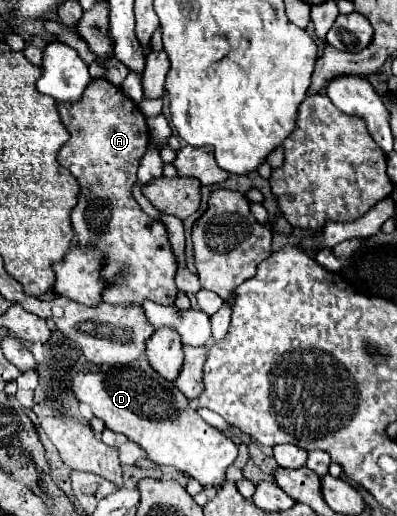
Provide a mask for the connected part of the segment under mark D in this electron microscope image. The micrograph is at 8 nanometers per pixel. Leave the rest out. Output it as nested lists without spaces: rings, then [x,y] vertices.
[[[142,355],[130,365],[114,365],[110,371],[100,371],[100,373],[74,373],[68,381],[68,387],[72,393],[78,397],[78,401],[90,405],[92,413],[104,421],[104,425],[110,431],[124,433],[130,441],[138,443],[146,455],[156,463],[156,465],[172,465],[178,471],[198,479],[204,487],[206,485],[222,485],[226,467],[236,459],[238,449],[236,445],[218,429],[210,427],[194,409],[194,405],[178,391],[176,385],[168,383],[162,379],[158,373],[152,371],[148,359]]]

